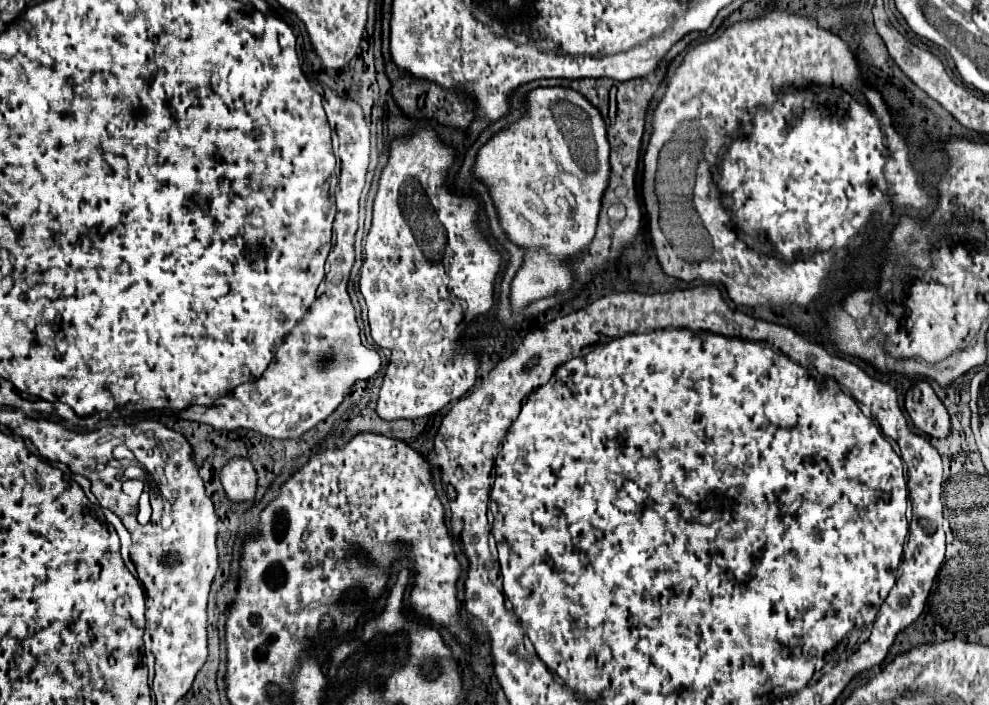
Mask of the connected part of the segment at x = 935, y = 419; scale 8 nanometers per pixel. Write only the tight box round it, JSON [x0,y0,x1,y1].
[905,380,949,438]

